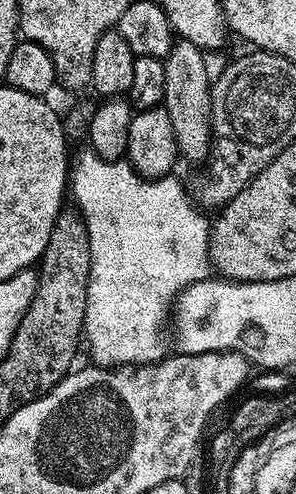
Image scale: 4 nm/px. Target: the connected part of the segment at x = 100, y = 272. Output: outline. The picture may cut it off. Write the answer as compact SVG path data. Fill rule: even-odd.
M85 152L80 159L73 161L70 166L70 188L76 196L75 205L78 213L86 224L86 232L90 236L90 252L92 263L90 264L90 280L86 288L86 316L84 317L84 334L86 342L92 345L92 354L97 363L100 364L155 364L165 357L166 350L160 347L160 321L167 319L170 307L173 305L177 294L191 282L203 282L210 274L210 263L208 261L208 231L210 229L209 219L203 218L198 211L192 207L190 199L184 195L184 186L176 179L176 176L166 178L144 178L136 173L136 169L127 160L119 162L107 162L98 155Z

